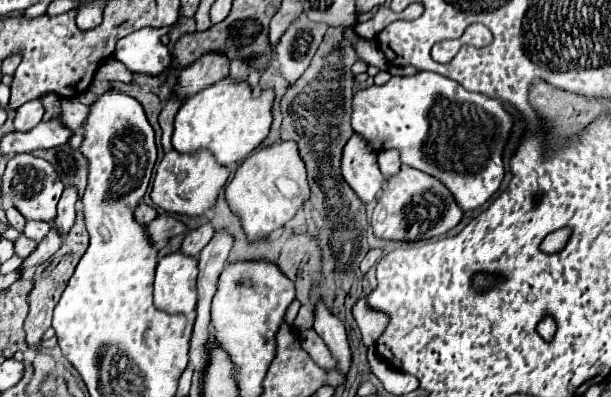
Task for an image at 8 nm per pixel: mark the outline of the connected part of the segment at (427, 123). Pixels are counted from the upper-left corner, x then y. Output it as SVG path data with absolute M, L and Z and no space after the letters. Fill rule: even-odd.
M425 70L411 76L391 76L391 80L383 86L373 84L363 88L351 102L351 128L361 134L375 152L399 150L403 164L409 164L443 182L463 212L479 208L499 190L505 174L501 152L511 126L513 120L499 100L467 92L459 82Z

